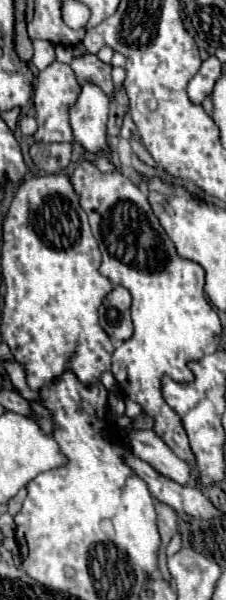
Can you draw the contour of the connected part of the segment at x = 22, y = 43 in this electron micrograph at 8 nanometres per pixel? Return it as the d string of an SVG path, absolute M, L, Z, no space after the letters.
M19 38L17 40L17 56L23 60L23 62L29 62L31 56L33 56L33 46L31 46L31 40L29 38Z

